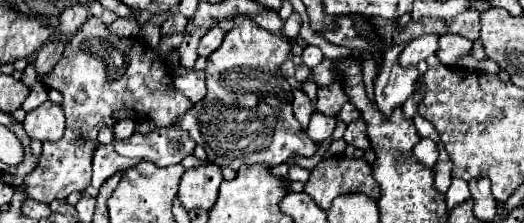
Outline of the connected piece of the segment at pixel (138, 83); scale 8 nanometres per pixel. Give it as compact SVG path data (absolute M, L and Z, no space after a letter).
M88 18L84 26L70 38L66 44L66 50L52 72L48 72L42 78L44 86L52 86L62 92L64 102L62 108L66 110L66 136L58 142L46 142L40 162L36 170L26 178L24 190L30 198L38 202L50 204L52 200L66 200L72 192L84 190L90 184L92 176L92 152L96 150L96 136L104 126L114 126L122 118L142 118L148 116L156 126L168 126L178 116L182 116L186 110L192 108L192 102L184 98L174 86L172 76L168 76L168 70L158 54L152 52L150 46L140 42L138 38L120 38L112 36L106 28L106 24L98 18Z

